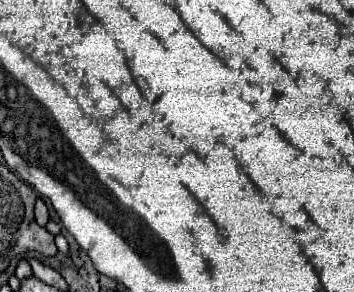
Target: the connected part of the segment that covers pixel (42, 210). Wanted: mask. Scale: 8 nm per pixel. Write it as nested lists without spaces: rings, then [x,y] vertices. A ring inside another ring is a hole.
[[[40,197],[34,206],[34,218],[40,226],[45,226],[50,219],[47,205]]]

